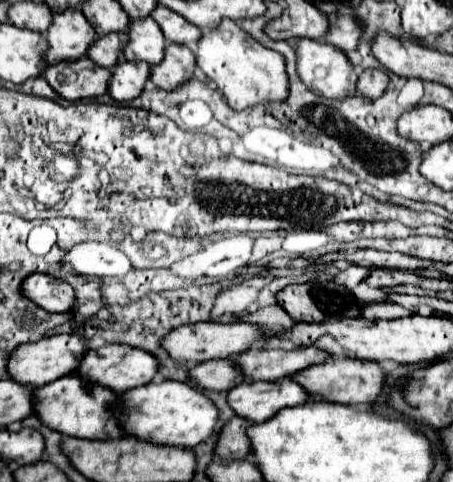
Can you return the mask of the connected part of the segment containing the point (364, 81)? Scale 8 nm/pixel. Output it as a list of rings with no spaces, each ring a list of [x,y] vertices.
[[[378,68],[364,70],[360,74],[360,78],[358,78],[358,84],[356,84],[358,92],[364,98],[372,98],[372,100],[378,98],[378,96],[382,96],[382,92],[386,90],[386,86],[388,86],[388,76],[382,70],[378,70]]]

